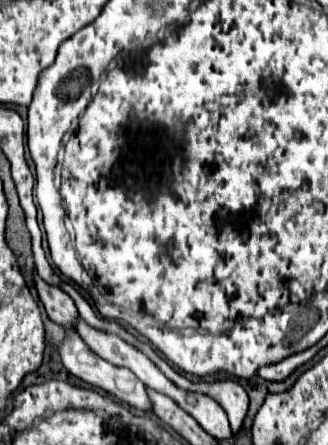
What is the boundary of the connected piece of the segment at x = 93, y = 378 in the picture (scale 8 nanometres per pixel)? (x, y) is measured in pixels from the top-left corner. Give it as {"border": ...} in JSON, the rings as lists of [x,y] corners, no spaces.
{"border":[[[73,329],[65,333],[65,339],[63,339],[61,345],[59,345],[59,355],[61,355],[63,367],[65,367],[71,375],[79,377],[81,381],[85,381],[85,383],[89,383],[89,385],[93,385],[93,387],[99,387],[99,389],[107,391],[109,395],[113,395],[113,397],[117,397],[117,399],[121,399],[121,401],[127,401],[129,405],[133,405],[133,407],[137,407],[137,409],[151,409],[149,397],[147,397],[147,393],[145,393],[145,385],[143,385],[129,369],[117,367],[117,365],[113,365],[113,363],[109,363],[109,361],[105,361],[105,359],[99,359],[93,351],[89,351],[89,347],[83,343],[83,339],[81,339]]]}

